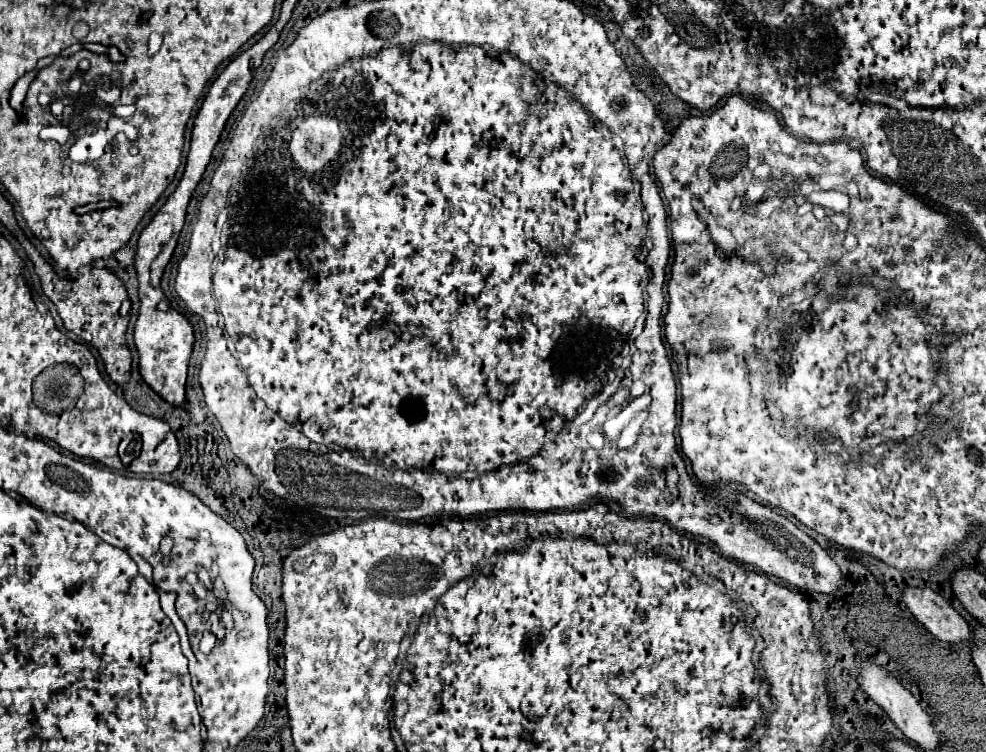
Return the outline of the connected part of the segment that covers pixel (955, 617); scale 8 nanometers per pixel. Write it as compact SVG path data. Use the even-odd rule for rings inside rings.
M908 587L904 591L904 603L910 613L938 639L944 643L964 643L970 641L970 627L960 613L956 613L950 603L936 591L924 587Z

